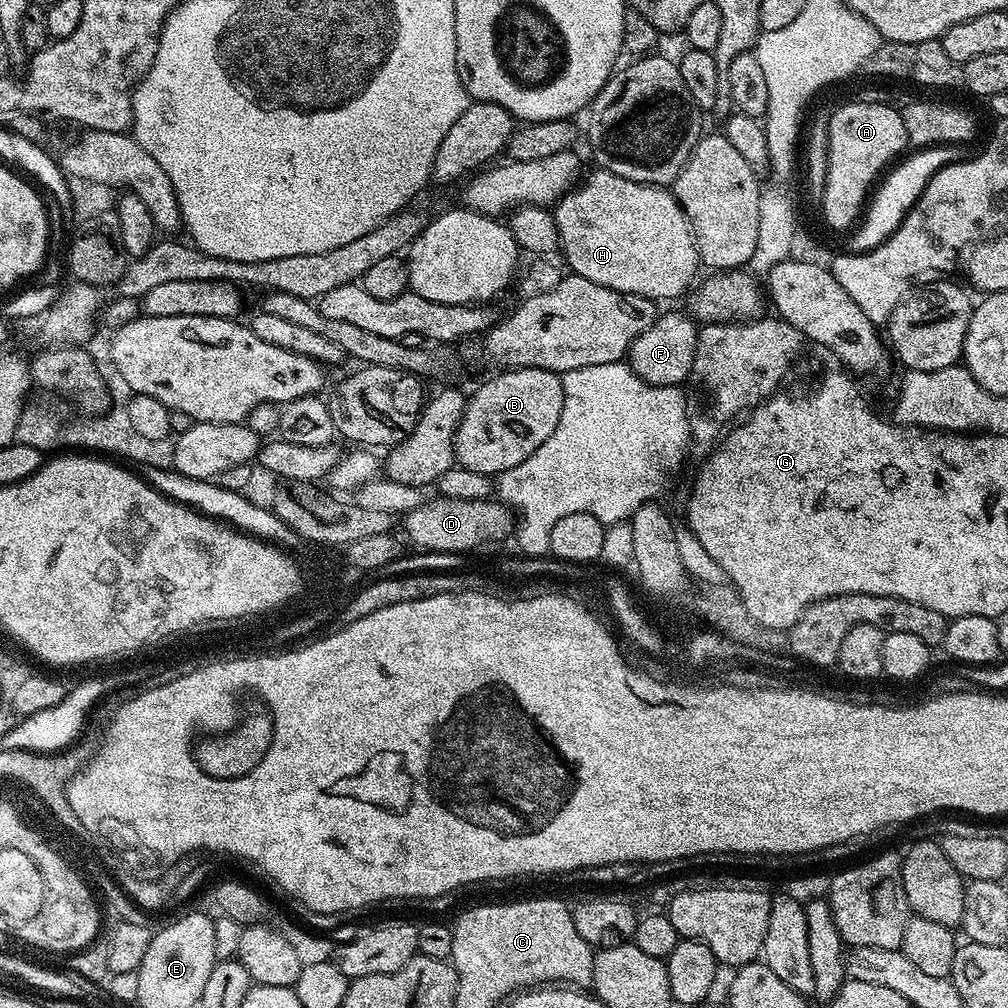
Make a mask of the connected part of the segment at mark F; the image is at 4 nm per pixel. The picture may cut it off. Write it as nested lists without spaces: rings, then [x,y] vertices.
[[[661,311],[655,322],[646,330],[642,330],[642,334],[638,334],[638,338],[634,338],[630,346],[627,363],[632,365],[632,369],[643,380],[654,386],[675,388],[683,385],[683,380],[687,381],[692,375],[700,328],[697,321],[687,311],[684,312]]]

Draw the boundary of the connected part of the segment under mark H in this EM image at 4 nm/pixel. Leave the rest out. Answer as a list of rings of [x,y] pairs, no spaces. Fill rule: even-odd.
[[[597,167],[596,172],[592,172],[579,181],[578,186],[573,187],[571,192],[557,200],[554,205],[554,215],[558,226],[558,238],[560,239],[559,251],[564,252],[564,260],[569,264],[571,271],[582,278],[590,278],[590,282],[598,282],[598,286],[606,286],[610,290],[618,290],[622,294],[638,294],[647,300],[663,302],[663,300],[676,300],[684,291],[687,293],[693,287],[697,279],[696,271],[701,271],[700,255],[696,239],[692,233],[690,222],[682,210],[682,206],[677,202],[675,195],[667,187],[654,184],[639,184],[630,182],[630,178],[622,178],[618,174],[608,172],[605,168]]]

